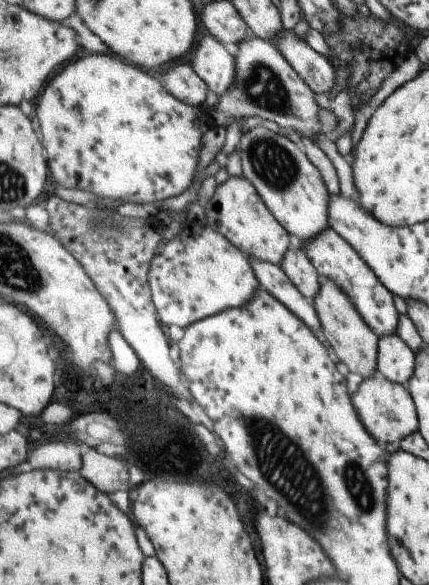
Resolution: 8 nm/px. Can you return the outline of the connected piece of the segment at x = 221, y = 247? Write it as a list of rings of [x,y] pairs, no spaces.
[[[192,219],[156,254],[149,282],[161,320],[167,326],[180,326],[184,330],[204,318],[243,306],[261,289],[249,256],[220,231]]]

